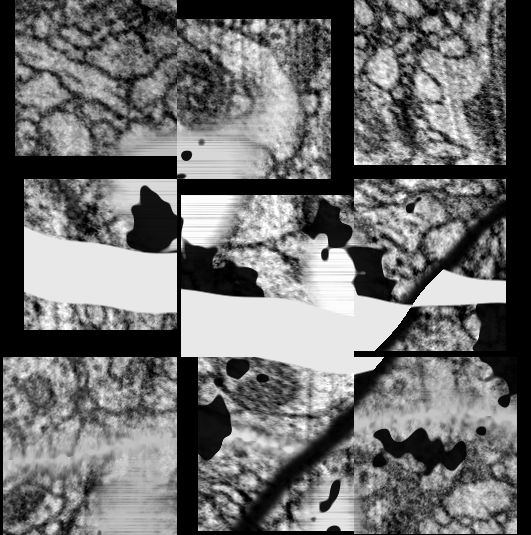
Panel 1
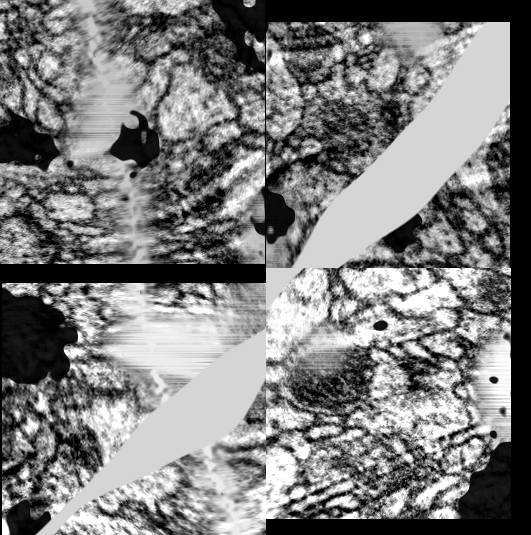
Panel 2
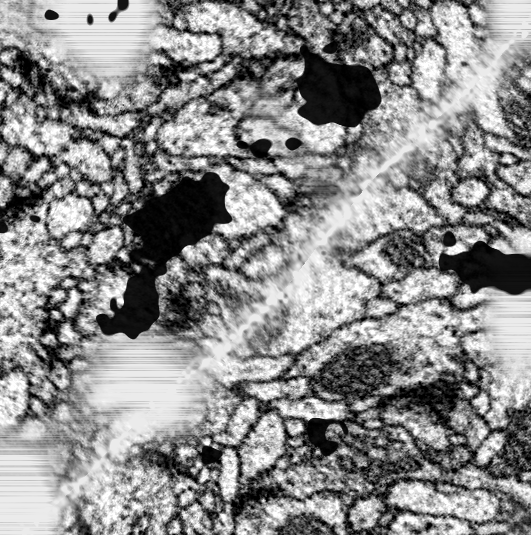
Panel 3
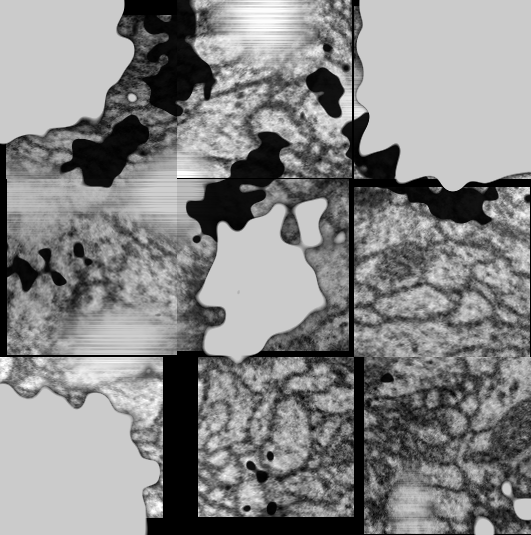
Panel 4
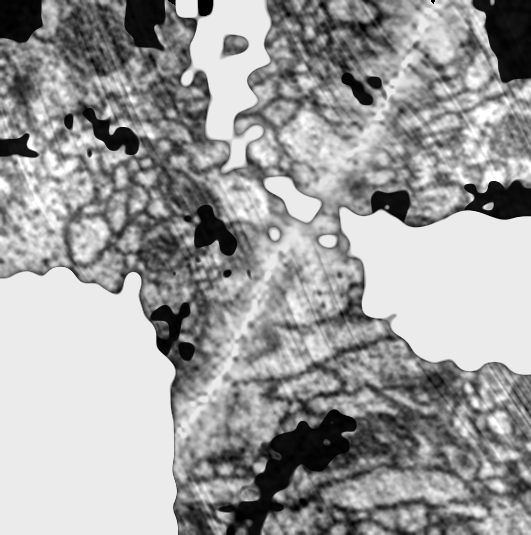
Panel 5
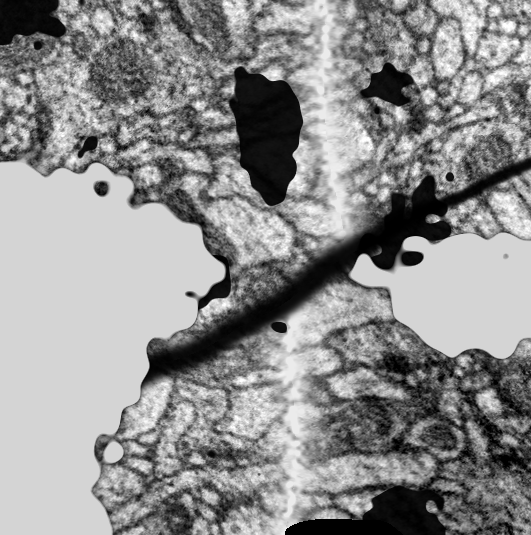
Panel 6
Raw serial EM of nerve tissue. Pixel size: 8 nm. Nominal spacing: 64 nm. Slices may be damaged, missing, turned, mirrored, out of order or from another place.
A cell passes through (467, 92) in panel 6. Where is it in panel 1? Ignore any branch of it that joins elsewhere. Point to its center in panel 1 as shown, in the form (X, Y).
(425, 88)

